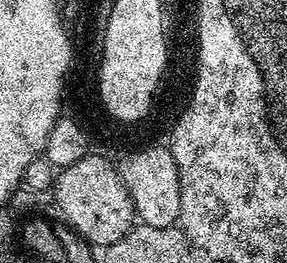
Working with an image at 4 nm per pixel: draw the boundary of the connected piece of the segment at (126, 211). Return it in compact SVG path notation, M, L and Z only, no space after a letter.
M89 155L59 170L54 181L59 216L68 220L92 245L107 247L125 237L137 220L130 195L120 178L119 168L104 157Z

